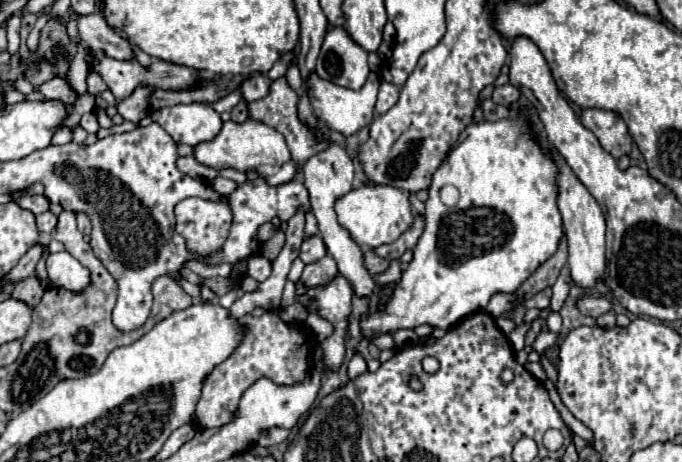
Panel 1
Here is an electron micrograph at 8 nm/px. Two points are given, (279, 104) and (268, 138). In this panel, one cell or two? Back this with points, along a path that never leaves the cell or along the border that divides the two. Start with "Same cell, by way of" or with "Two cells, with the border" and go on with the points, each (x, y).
Two cells, with the border (249, 118), (279, 131), (284, 136), (284, 139), (286, 139), (292, 159), (296, 161), (297, 166)

